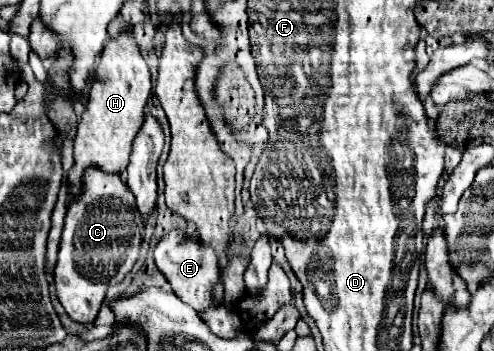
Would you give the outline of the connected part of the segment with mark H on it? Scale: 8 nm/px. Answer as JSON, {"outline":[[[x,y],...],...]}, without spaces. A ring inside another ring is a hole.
{"outline":[[[130,30],[118,34],[116,40],[108,40],[98,62],[96,80],[90,88],[88,106],[82,112],[78,134],[74,140],[74,166],[68,172],[68,196],[76,198],[82,192],[84,170],[94,166],[106,174],[122,174],[128,166],[132,142],[144,122],[144,106],[150,98],[150,72],[140,56],[136,40]]]}

